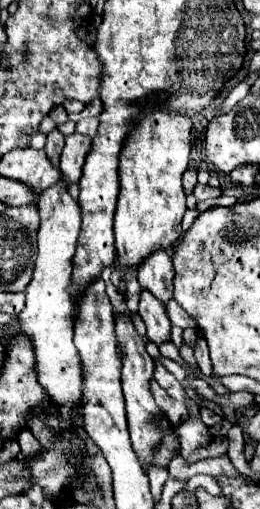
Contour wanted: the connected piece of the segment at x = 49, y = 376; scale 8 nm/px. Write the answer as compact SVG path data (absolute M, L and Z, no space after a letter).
M52 185L44 191L36 203L40 213L38 229L38 259L34 267L34 277L26 289L26 307L18 315L22 331L32 339L36 351L38 381L60 405L60 417L66 423L74 423L78 417L74 411L82 407L82 365L78 351L72 343L72 299L66 287L72 281L72 257L76 249L76 239L80 233L80 205L64 185Z

